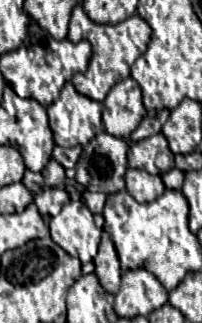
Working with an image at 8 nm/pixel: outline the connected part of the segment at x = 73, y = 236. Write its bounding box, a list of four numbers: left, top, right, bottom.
[50,200,100,262]

